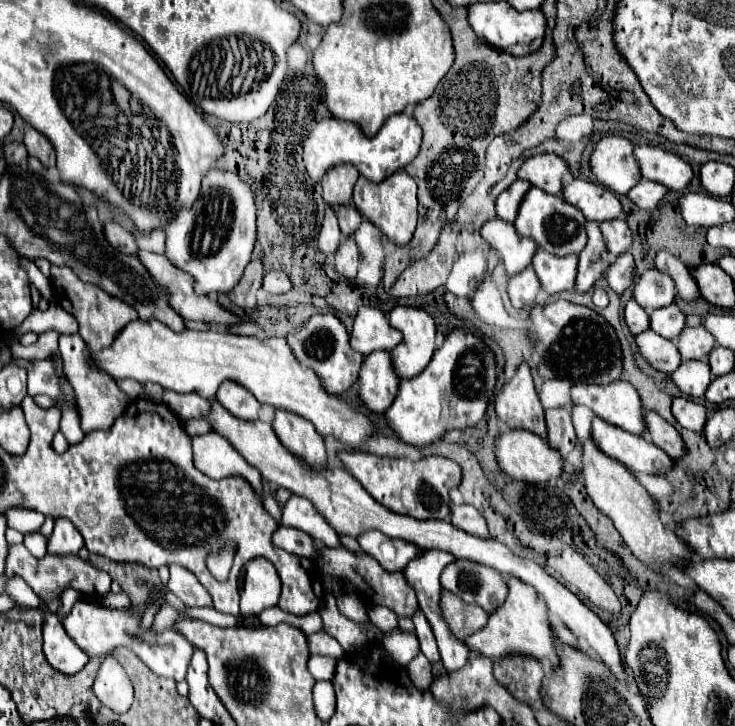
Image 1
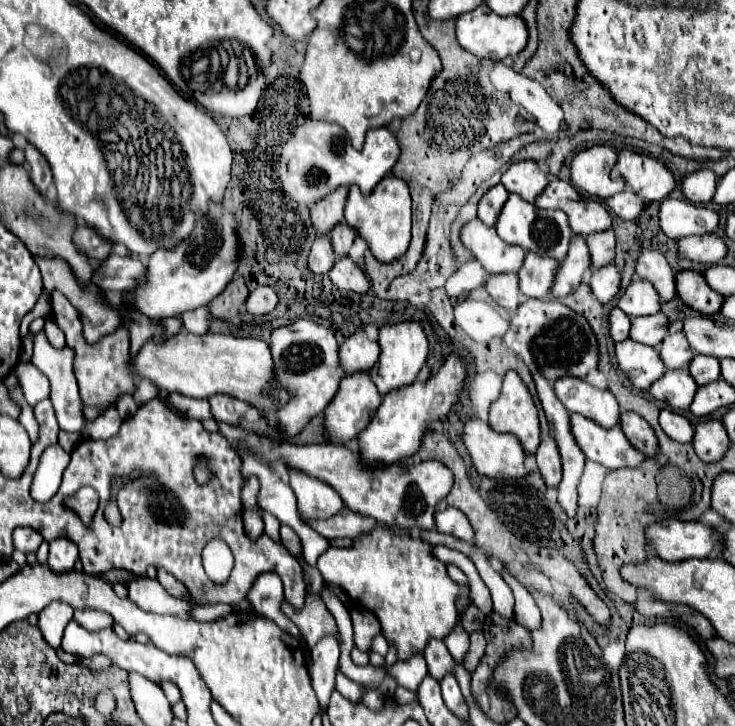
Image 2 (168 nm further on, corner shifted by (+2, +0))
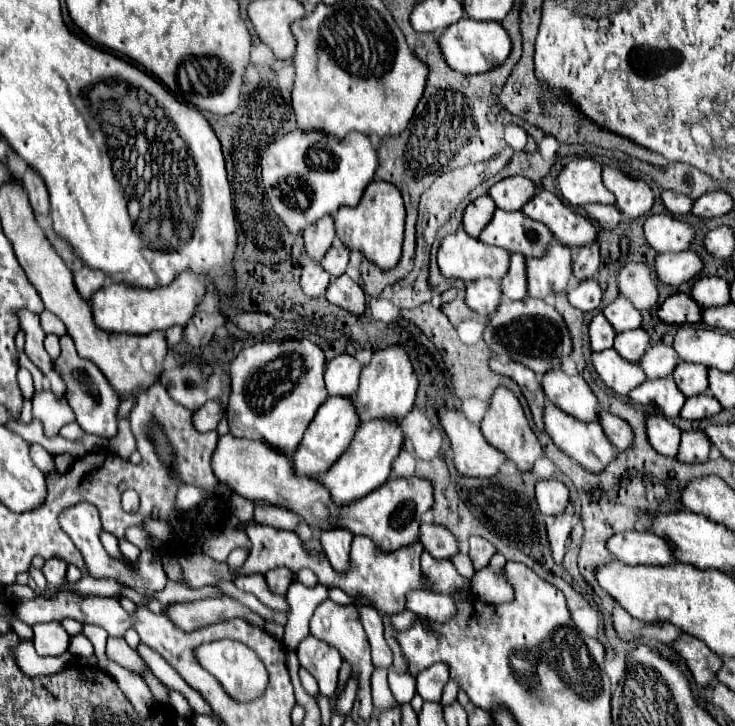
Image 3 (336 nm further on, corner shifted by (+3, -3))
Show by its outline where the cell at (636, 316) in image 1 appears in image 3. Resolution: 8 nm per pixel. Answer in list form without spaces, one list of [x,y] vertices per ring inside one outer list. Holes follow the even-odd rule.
[[[600,312],[590,324],[590,346],[592,346],[592,350],[600,352],[600,350],[606,350],[606,348],[612,348],[614,338],[616,338],[616,334],[614,334],[612,324]]]

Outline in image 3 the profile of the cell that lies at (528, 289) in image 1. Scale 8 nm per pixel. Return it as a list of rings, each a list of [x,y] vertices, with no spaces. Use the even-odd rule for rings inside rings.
[[[490,278],[468,282],[466,304],[482,316],[492,316],[494,308],[498,308],[498,304],[502,302],[502,290],[498,288],[498,284],[498,280]]]

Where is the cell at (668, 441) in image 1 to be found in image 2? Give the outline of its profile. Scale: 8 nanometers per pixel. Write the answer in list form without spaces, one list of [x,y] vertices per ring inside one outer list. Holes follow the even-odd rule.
[[[623,411],[621,413],[621,429],[627,437],[627,441],[645,457],[655,457],[655,433],[651,433],[651,427],[647,421],[643,421],[637,413]]]

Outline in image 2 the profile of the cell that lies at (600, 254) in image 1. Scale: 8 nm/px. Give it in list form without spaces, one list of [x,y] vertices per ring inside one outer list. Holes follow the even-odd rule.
[[[571,237],[567,257],[559,263],[557,275],[551,285],[551,295],[553,297],[565,297],[571,293],[571,289],[577,289],[581,283],[583,273],[589,269],[591,259],[587,253],[587,245],[583,237]]]

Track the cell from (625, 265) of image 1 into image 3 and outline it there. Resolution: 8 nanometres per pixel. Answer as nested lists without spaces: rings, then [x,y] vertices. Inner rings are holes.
[[[596,278],[584,280],[584,282],[580,282],[578,288],[568,292],[568,300],[572,306],[576,306],[584,312],[590,312],[590,310],[598,308],[598,304],[602,300],[602,288],[600,288]]]

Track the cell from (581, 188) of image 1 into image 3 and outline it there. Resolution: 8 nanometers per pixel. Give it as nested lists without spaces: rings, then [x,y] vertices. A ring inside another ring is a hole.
[[[548,190],[538,192],[522,208],[522,212],[538,222],[544,222],[554,232],[556,240],[570,248],[584,246],[596,240],[596,224],[590,218],[576,214],[568,204],[564,204],[556,194]]]

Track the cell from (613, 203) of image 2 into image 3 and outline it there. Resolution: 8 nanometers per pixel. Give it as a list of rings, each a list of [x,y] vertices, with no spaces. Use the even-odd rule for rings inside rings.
[[[586,204],[586,216],[594,222],[602,224],[604,228],[612,230],[622,220],[622,212],[618,212],[616,204]]]

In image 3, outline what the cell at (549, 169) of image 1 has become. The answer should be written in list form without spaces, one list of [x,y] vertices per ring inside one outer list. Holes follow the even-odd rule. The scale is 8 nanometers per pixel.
[[[508,176],[496,182],[488,194],[492,196],[498,208],[520,210],[526,202],[534,198],[536,184],[532,180],[526,180],[524,176]]]

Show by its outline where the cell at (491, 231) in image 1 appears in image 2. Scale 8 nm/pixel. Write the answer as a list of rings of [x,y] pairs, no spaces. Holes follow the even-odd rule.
[[[473,219],[461,227],[461,243],[471,255],[483,265],[489,275],[495,273],[517,273],[523,265],[525,251],[517,245],[507,245],[497,237],[493,227],[483,225],[479,219]]]

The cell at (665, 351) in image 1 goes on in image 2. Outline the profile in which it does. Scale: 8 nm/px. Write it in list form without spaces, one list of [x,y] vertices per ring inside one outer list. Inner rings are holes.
[[[631,339],[615,343],[615,357],[629,383],[641,391],[649,389],[649,385],[665,373],[657,349],[647,349],[645,345],[639,345]]]

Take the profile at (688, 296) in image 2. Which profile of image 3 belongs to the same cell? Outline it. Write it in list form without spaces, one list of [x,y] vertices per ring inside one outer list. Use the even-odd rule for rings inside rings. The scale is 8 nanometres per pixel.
[[[684,292],[672,294],[658,308],[660,320],[664,320],[668,324],[698,324],[698,322],[702,322],[702,312],[704,312],[704,308],[698,308],[698,304],[694,304],[692,296],[684,294]]]

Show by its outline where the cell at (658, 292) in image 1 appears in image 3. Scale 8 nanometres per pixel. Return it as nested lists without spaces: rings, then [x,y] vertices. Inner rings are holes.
[[[618,296],[612,304],[608,304],[604,308],[604,316],[610,320],[616,332],[624,332],[624,330],[642,326],[642,312],[638,312],[638,308],[634,308],[632,304],[628,304],[624,296]]]

